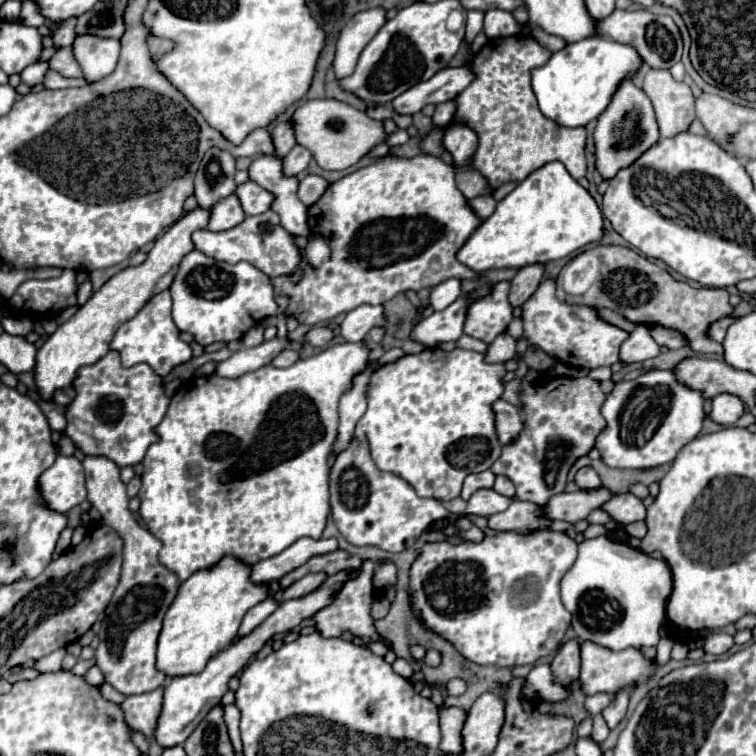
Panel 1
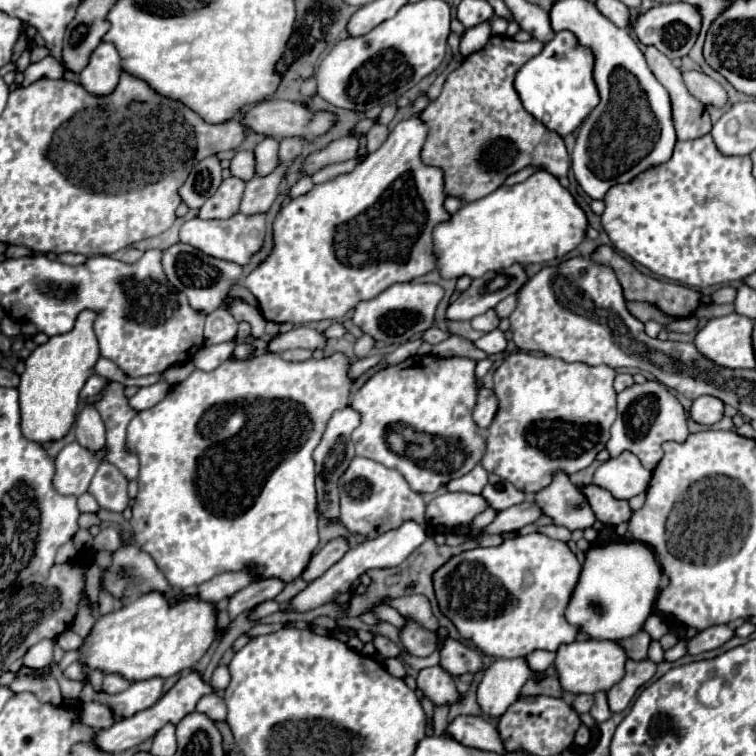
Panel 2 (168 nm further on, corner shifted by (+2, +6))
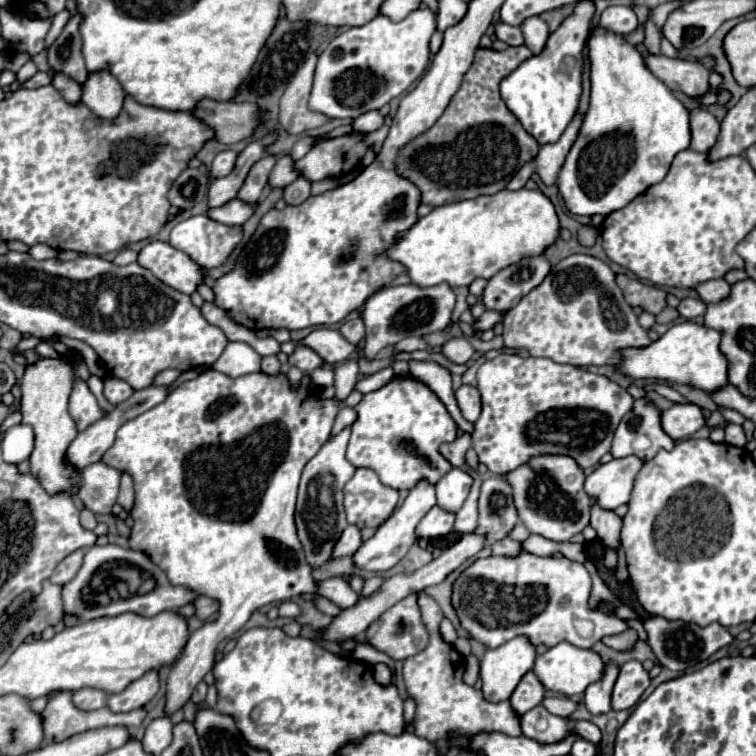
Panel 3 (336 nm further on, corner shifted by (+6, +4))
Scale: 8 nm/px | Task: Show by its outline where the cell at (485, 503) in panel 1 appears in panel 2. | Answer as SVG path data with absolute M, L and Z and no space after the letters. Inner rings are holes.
M445 493L435 497L427 505L427 519L437 525L457 527L457 525L471 525L471 521L489 509L483 495L469 495L469 493Z

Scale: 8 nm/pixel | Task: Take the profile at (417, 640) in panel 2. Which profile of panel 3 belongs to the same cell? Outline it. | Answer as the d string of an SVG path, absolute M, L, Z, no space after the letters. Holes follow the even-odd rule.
M411 593L409 597L401 599L397 605L389 607L377 621L373 621L367 627L365 635L367 635L367 643L371 647L375 647L377 651L387 653L395 661L403 661L403 659L407 659L411 655L417 655L419 651L423 651L427 647L429 635L427 635L427 629L425 629L425 625L421 621L421 611L419 611L419 605L417 605L417 595Z

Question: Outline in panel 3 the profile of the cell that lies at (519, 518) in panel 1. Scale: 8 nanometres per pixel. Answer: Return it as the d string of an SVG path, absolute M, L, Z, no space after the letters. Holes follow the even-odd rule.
M467 463L464 465L464 469L474 478L474 482L471 486L469 497L465 501L465 505L455 513L455 525L453 529L461 535L465 533L473 533L478 523L478 498L480 495L480 487L483 479L479 476L477 470L471 468Z

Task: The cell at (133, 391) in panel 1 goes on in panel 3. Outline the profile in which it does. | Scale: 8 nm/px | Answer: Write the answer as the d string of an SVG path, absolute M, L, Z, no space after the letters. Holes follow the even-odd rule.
M125 473L125 475L121 475L121 491L119 491L117 503L119 503L127 513L131 513L133 501L135 501L135 495L133 495L133 481L131 481L131 477Z

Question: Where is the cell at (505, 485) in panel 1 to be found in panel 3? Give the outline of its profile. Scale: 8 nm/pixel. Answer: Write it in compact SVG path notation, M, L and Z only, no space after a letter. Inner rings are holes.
M497 475L487 477L481 485L479 523L475 533L485 535L485 545L493 545L507 537L517 521L519 517L509 483Z

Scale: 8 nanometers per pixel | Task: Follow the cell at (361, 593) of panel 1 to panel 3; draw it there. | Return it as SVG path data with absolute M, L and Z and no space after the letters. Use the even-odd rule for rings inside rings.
M379 663L379 665L373 667L373 677L375 677L375 681L379 685L389 685L391 683L391 673L389 673L387 665L383 665L383 663Z

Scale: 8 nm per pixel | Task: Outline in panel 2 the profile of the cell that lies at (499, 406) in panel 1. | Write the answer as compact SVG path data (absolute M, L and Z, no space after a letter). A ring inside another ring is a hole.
M481 387L481 389L479 389L479 395L477 395L477 407L475 407L475 411L473 411L475 423L477 423L481 429L487 429L487 427L493 423L497 411L499 411L499 403L497 403L497 397L495 397L493 389Z

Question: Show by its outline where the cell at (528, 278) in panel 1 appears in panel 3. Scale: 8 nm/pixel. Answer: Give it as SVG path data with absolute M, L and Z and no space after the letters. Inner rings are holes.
M485 311L479 319L475 319L475 327L479 331L485 331L485 329L493 329L493 325L499 321L499 313L497 311Z

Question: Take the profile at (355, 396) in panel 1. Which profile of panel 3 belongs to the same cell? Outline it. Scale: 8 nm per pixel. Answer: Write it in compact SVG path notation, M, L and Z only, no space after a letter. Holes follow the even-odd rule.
M343 429L339 435L331 437L321 447L321 451L305 465L301 475L297 509L295 509L295 525L297 525L301 547L305 549L305 561L311 569L317 569L331 561L333 545L349 525L345 519L345 507L343 507L343 485L355 473L355 467L345 457L349 435L351 435L351 429Z

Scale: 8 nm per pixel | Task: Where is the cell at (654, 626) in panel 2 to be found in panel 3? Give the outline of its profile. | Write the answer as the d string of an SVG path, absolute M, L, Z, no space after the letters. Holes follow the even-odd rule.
M521 551L519 557L477 559L453 585L453 607L457 609L463 629L485 647L499 647L505 641L527 635L533 645L553 647L569 641L581 649L591 649L607 635L627 629L625 621L591 611L589 601L591 575L567 557L537 557Z

